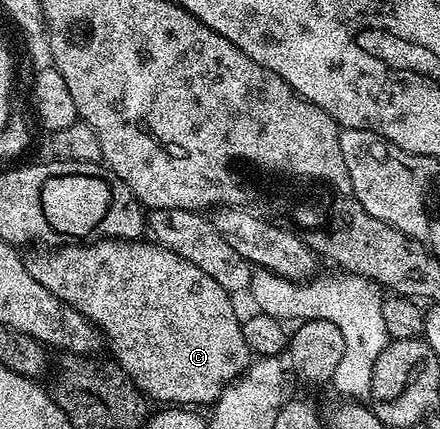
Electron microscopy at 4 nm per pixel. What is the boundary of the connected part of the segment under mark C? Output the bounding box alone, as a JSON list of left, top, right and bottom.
[28,239,251,407]

